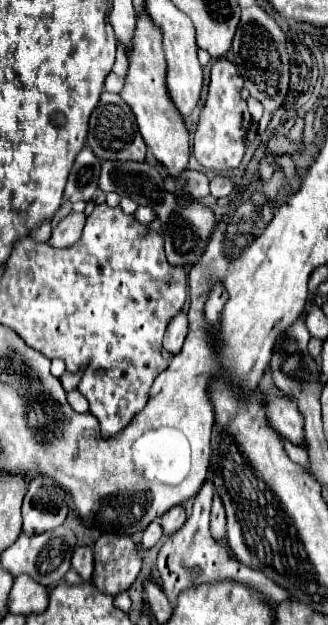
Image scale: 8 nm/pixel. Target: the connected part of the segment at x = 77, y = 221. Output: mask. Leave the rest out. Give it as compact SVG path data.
M69 214L67 218L63 218L63 220L57 224L57 228L53 230L49 244L55 246L55 248L75 244L75 238L81 236L81 230L83 230L83 226L85 226L85 220L87 220L85 214Z

